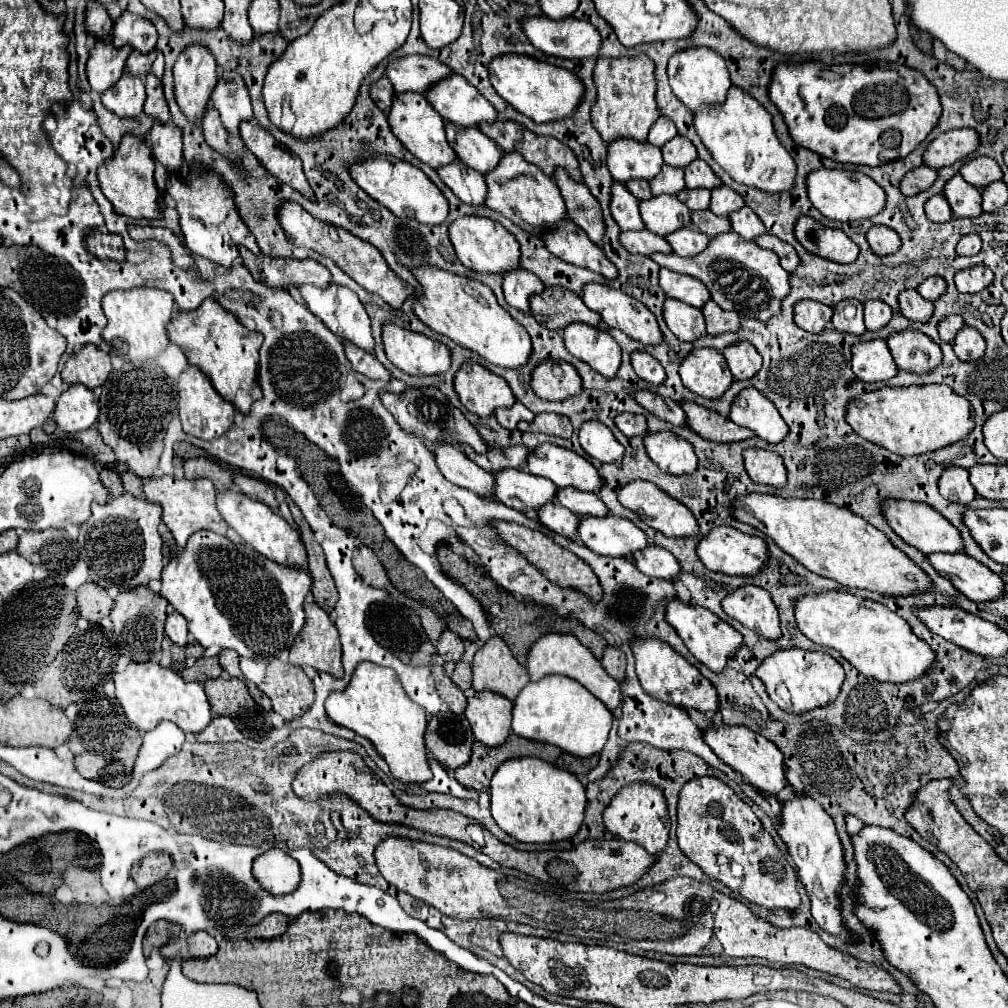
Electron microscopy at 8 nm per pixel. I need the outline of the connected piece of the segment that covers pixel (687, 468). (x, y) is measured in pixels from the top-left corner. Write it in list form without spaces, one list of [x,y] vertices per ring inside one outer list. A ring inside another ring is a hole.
[[[657,432],[645,436],[647,456],[663,470],[673,476],[693,474],[697,470],[697,456],[691,444],[671,432]]]

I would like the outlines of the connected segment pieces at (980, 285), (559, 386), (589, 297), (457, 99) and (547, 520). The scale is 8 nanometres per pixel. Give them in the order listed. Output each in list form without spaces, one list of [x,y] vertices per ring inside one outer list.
[[[971,266],[955,274],[955,286],[959,292],[975,294],[985,290],[993,282],[993,272],[985,266]]]
[[[567,362],[539,364],[533,372],[531,388],[541,400],[549,400],[549,402],[573,398],[583,390],[577,370]]]
[[[587,284],[583,288],[583,302],[587,304],[587,308],[599,312],[607,326],[621,330],[629,338],[633,338],[633,340],[637,340],[637,342],[641,342],[645,346],[661,344],[661,328],[659,328],[653,312],[649,312],[639,300],[627,296],[625,292],[613,290],[609,286],[601,286],[601,284]]]
[[[459,74],[435,84],[427,92],[427,100],[443,120],[463,128],[477,128],[483,122],[493,124],[497,120],[493,104]]]
[[[545,504],[539,512],[539,520],[541,520],[541,524],[545,524],[555,534],[561,534],[569,540],[577,536],[579,516],[575,516],[567,508],[561,508],[559,504]]]

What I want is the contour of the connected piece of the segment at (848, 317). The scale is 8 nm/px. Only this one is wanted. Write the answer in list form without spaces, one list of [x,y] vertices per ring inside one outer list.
[[[843,300],[833,308],[833,326],[839,332],[861,336],[865,332],[863,324],[863,304],[857,300]]]

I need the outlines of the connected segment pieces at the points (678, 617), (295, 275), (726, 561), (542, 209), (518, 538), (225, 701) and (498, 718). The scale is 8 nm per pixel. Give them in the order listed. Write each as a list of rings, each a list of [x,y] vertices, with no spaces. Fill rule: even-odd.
[[[673,600],[667,606],[667,622],[677,630],[689,652],[711,672],[721,672],[721,668],[727,666],[729,658],[733,658],[743,646],[743,636],[737,630],[733,630],[727,622],[701,606],[689,606],[681,600]]]
[[[241,248],[241,258],[251,270],[255,280],[269,284],[269,288],[293,290],[301,284],[311,284],[315,288],[329,288],[331,274],[325,266],[315,260],[289,260],[289,258],[269,258],[265,254],[253,256],[247,248]]]
[[[729,526],[713,528],[709,532],[709,536],[705,536],[699,542],[697,554],[709,570],[721,572],[727,576],[755,576],[761,572],[761,568],[765,568],[765,564],[769,564],[769,548],[763,538],[743,534],[743,532],[729,528]]]
[[[517,152],[503,154],[499,166],[489,172],[485,180],[489,188],[485,204],[491,210],[501,212],[505,218],[509,218],[515,226],[523,228],[531,236],[541,238],[545,232],[557,228],[563,218],[567,218],[567,208],[557,184],[549,176],[545,176],[535,164],[525,162],[525,158],[521,158]]]
[[[495,522],[495,528],[497,532],[501,534],[501,538],[511,544],[515,550],[519,550],[531,564],[535,564],[551,582],[559,584],[559,586],[571,586],[571,588],[577,588],[581,592],[585,592],[591,600],[599,600],[601,598],[601,586],[599,586],[599,580],[597,576],[593,574],[593,570],[581,562],[575,554],[563,550],[561,546],[557,546],[551,538],[547,538],[545,534],[537,532],[537,530],[529,530],[525,526],[519,526],[519,524],[513,524],[513,522]]]
[[[211,678],[203,686],[211,704],[211,712],[215,716],[229,716],[247,738],[261,740],[267,736],[267,732],[271,730],[267,712],[263,712],[263,708],[255,704],[243,680]]]
[[[473,692],[467,698],[465,716],[475,738],[485,746],[499,746],[511,732],[513,702],[495,692]]]

